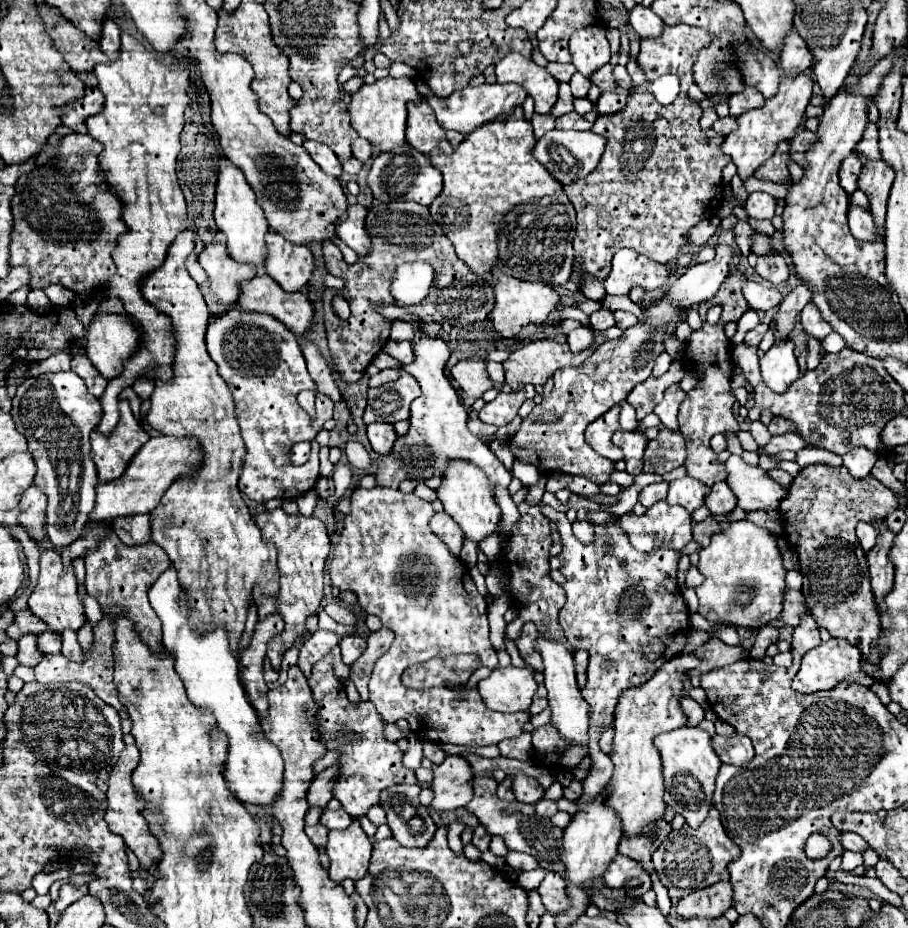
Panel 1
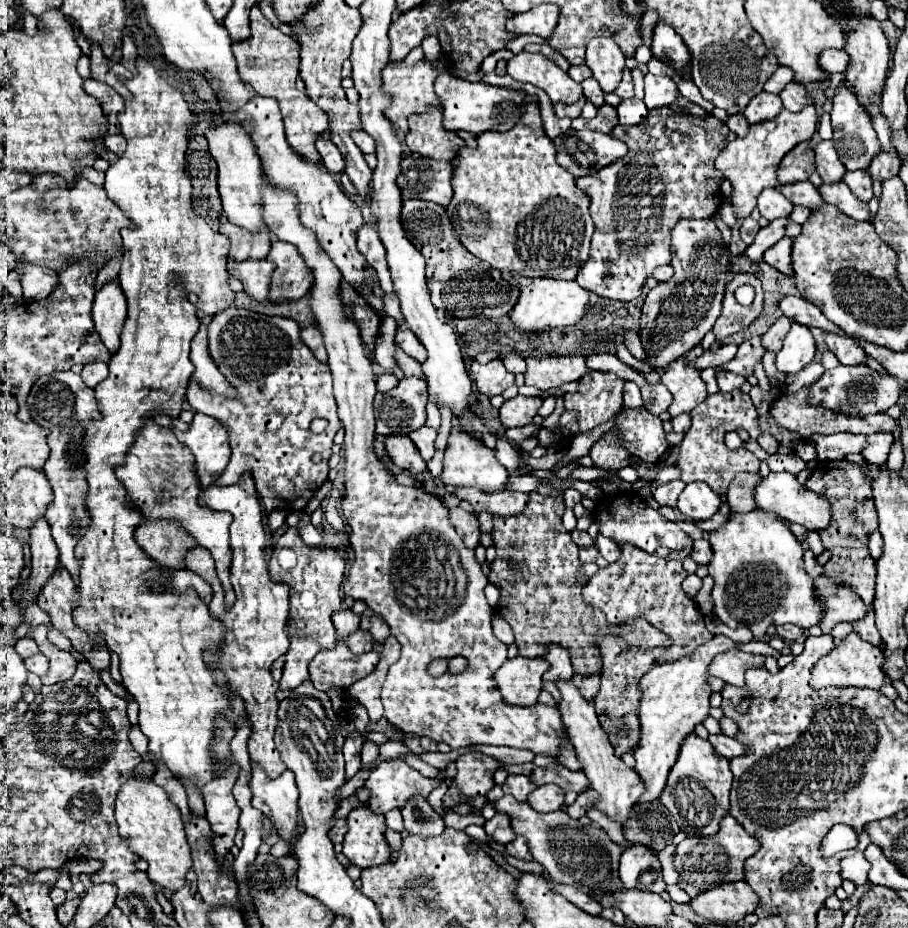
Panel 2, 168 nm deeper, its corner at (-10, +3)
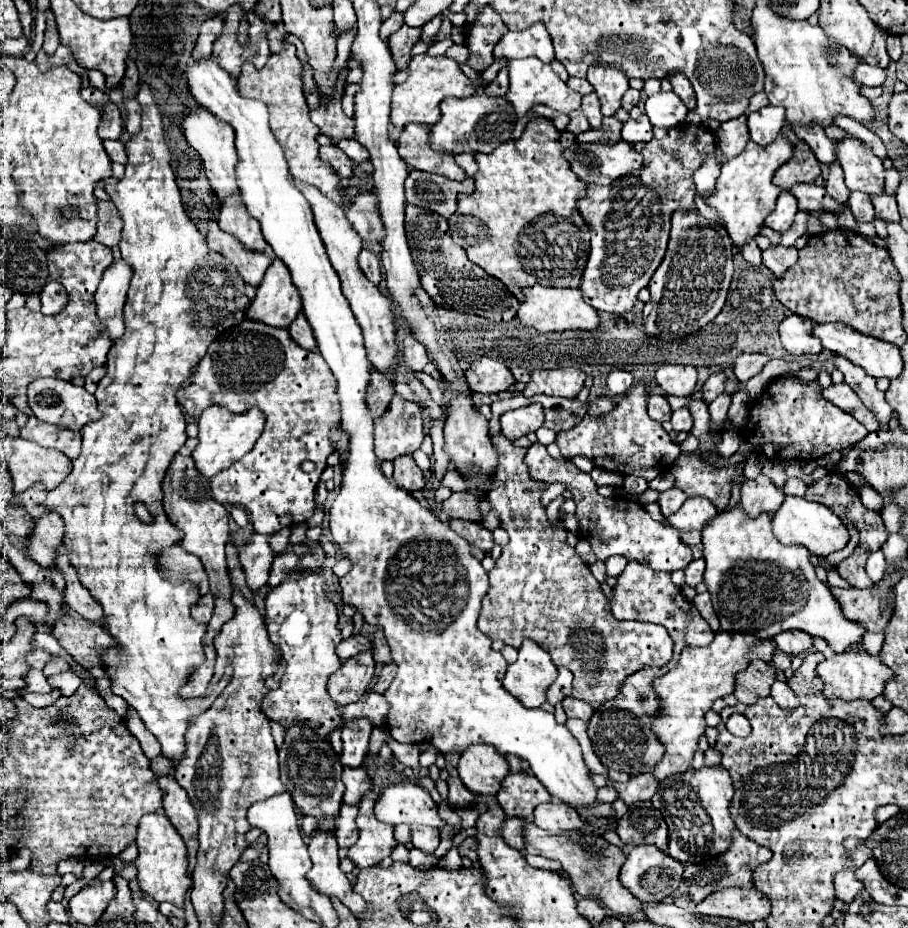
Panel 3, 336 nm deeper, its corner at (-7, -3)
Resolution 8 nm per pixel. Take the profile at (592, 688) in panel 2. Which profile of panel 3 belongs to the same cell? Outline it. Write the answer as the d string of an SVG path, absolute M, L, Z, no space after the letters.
M567 696L563 700L563 708L565 708L565 714L571 716L571 718L581 718L581 720L589 720L593 716L593 708L587 706L587 702L583 700L577 700L573 696Z

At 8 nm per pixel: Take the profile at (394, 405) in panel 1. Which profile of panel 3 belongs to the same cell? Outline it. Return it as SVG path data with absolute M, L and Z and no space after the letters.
M395 394L389 408L383 416L375 420L375 454L383 460L395 460L403 454L413 454L423 442L423 420L421 420L421 408L415 402L405 400L403 396Z

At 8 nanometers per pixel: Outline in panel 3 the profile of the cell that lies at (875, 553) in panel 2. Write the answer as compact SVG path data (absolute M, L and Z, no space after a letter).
M877 550L867 560L867 576L873 582L879 582L883 578L883 572L885 572L885 558L883 558L883 552Z

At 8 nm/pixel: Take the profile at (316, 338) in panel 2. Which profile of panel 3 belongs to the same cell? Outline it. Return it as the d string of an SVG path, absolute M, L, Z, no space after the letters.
M303 312L295 318L295 322L291 322L289 334L291 334L291 338L293 338L301 348L305 348L305 350L315 350L315 348L317 348L313 330L311 330L307 318L303 316Z

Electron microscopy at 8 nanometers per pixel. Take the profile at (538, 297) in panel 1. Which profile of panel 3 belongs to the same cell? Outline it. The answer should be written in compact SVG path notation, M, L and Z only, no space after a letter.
M531 286L523 290L525 302L517 312L519 322L523 326L531 326L537 332L563 332L563 330L593 330L599 324L597 310L583 302L579 288L547 288L547 286Z

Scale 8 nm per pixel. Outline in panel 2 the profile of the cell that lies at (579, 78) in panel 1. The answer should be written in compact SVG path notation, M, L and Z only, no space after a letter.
M594 78L584 80L584 82L582 82L582 88L584 88L584 96L586 96L596 108L600 108L600 106L604 104L604 92L602 92L602 88L596 84Z

